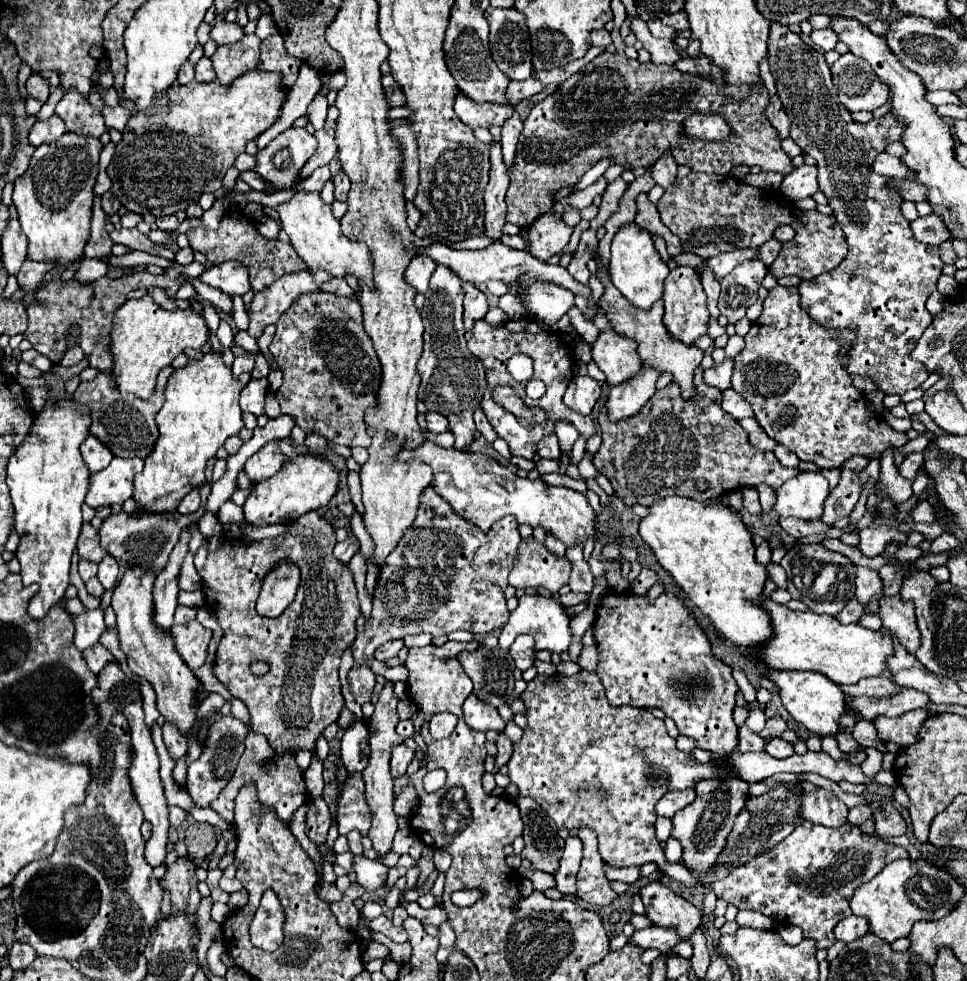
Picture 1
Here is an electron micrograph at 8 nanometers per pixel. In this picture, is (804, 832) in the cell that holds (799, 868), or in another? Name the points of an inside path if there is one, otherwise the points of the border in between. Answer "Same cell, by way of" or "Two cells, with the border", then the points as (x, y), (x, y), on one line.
Same cell, by way of (793, 850)

